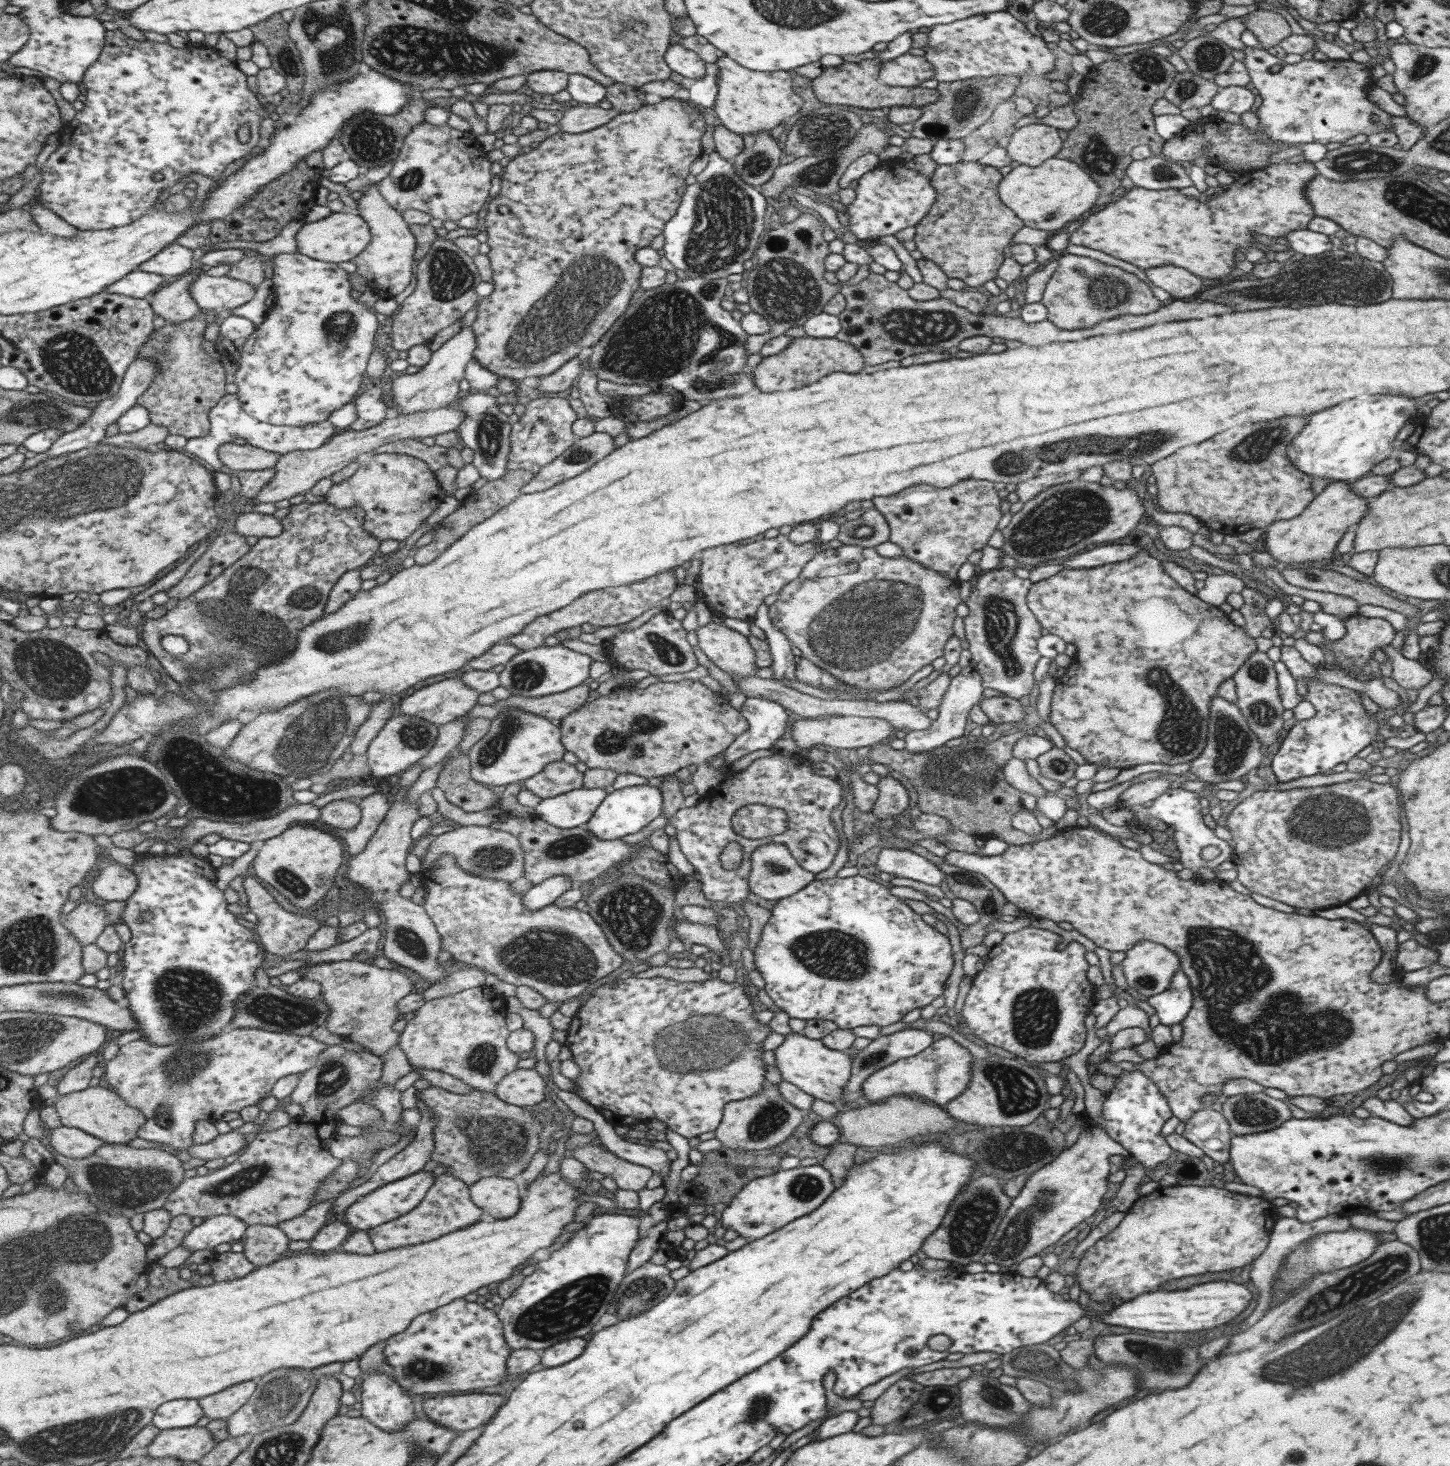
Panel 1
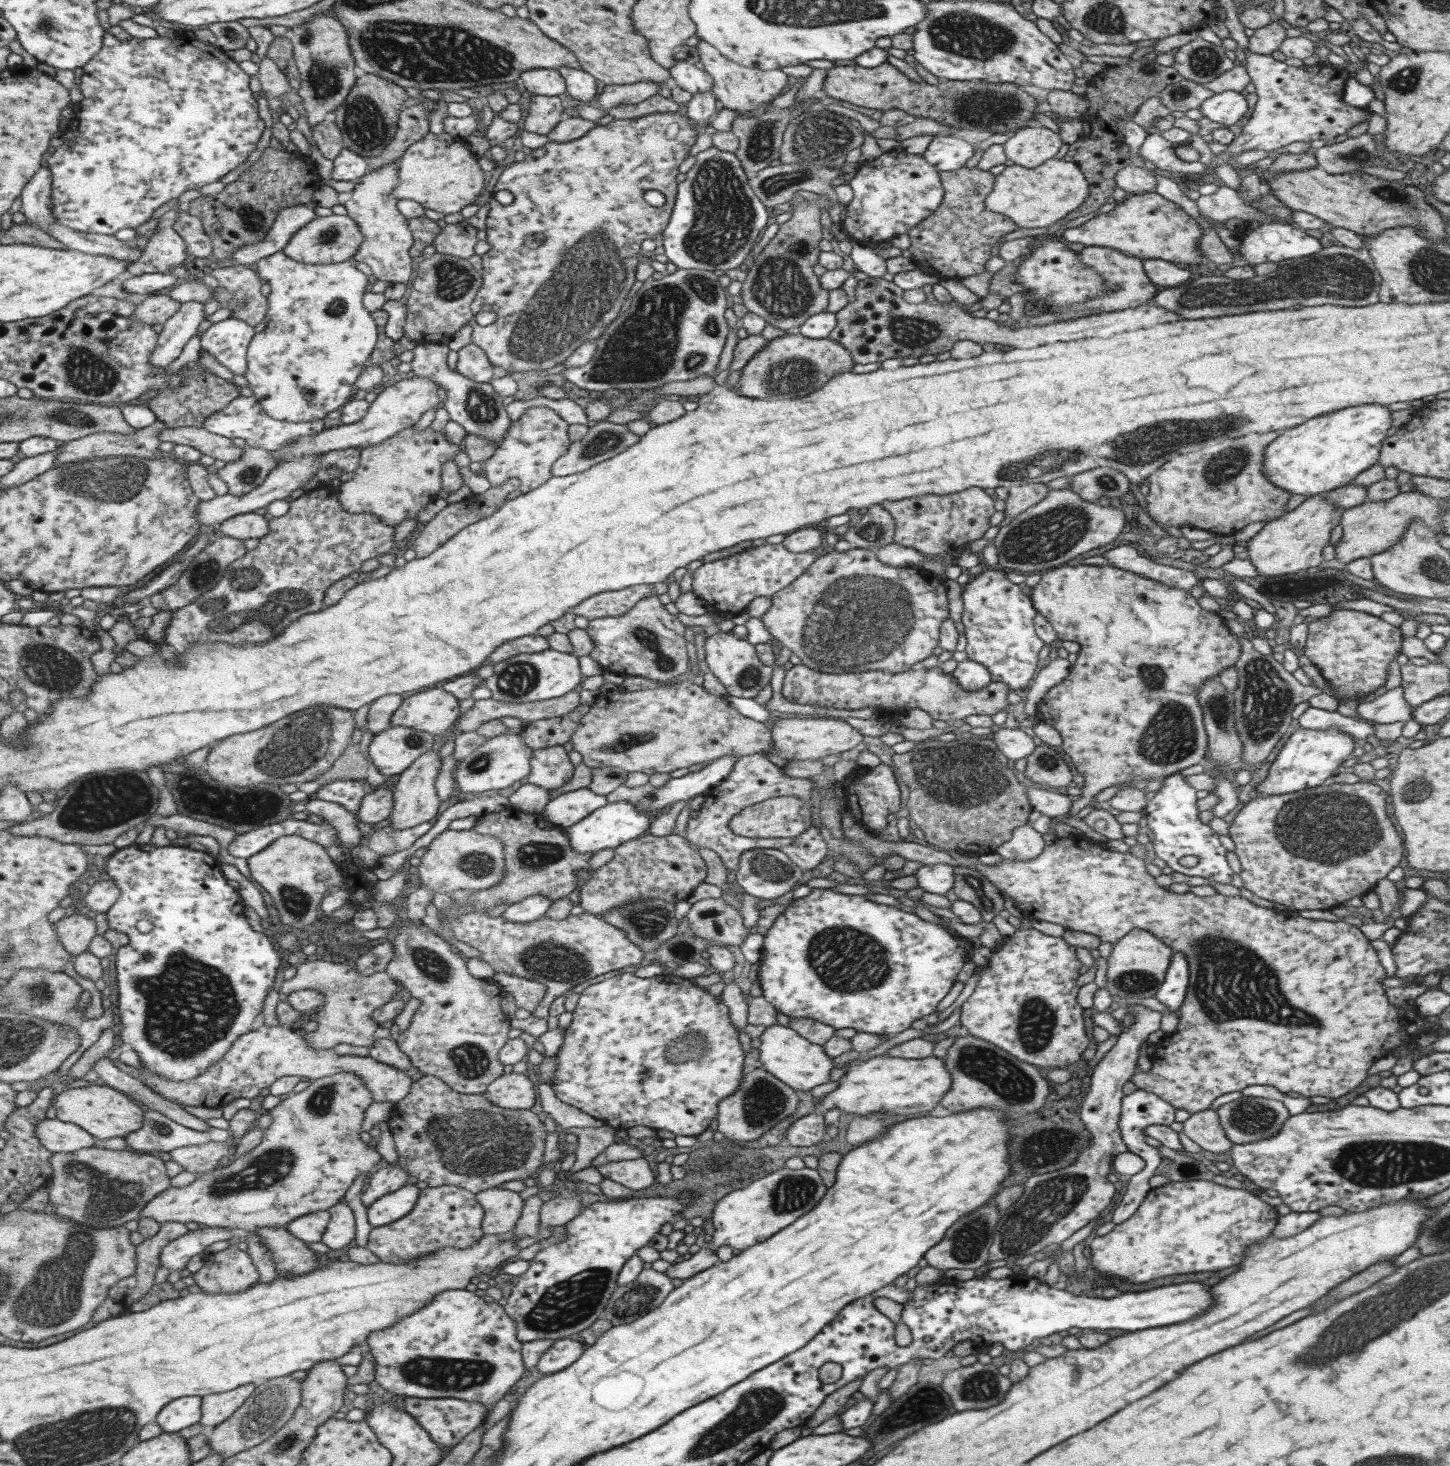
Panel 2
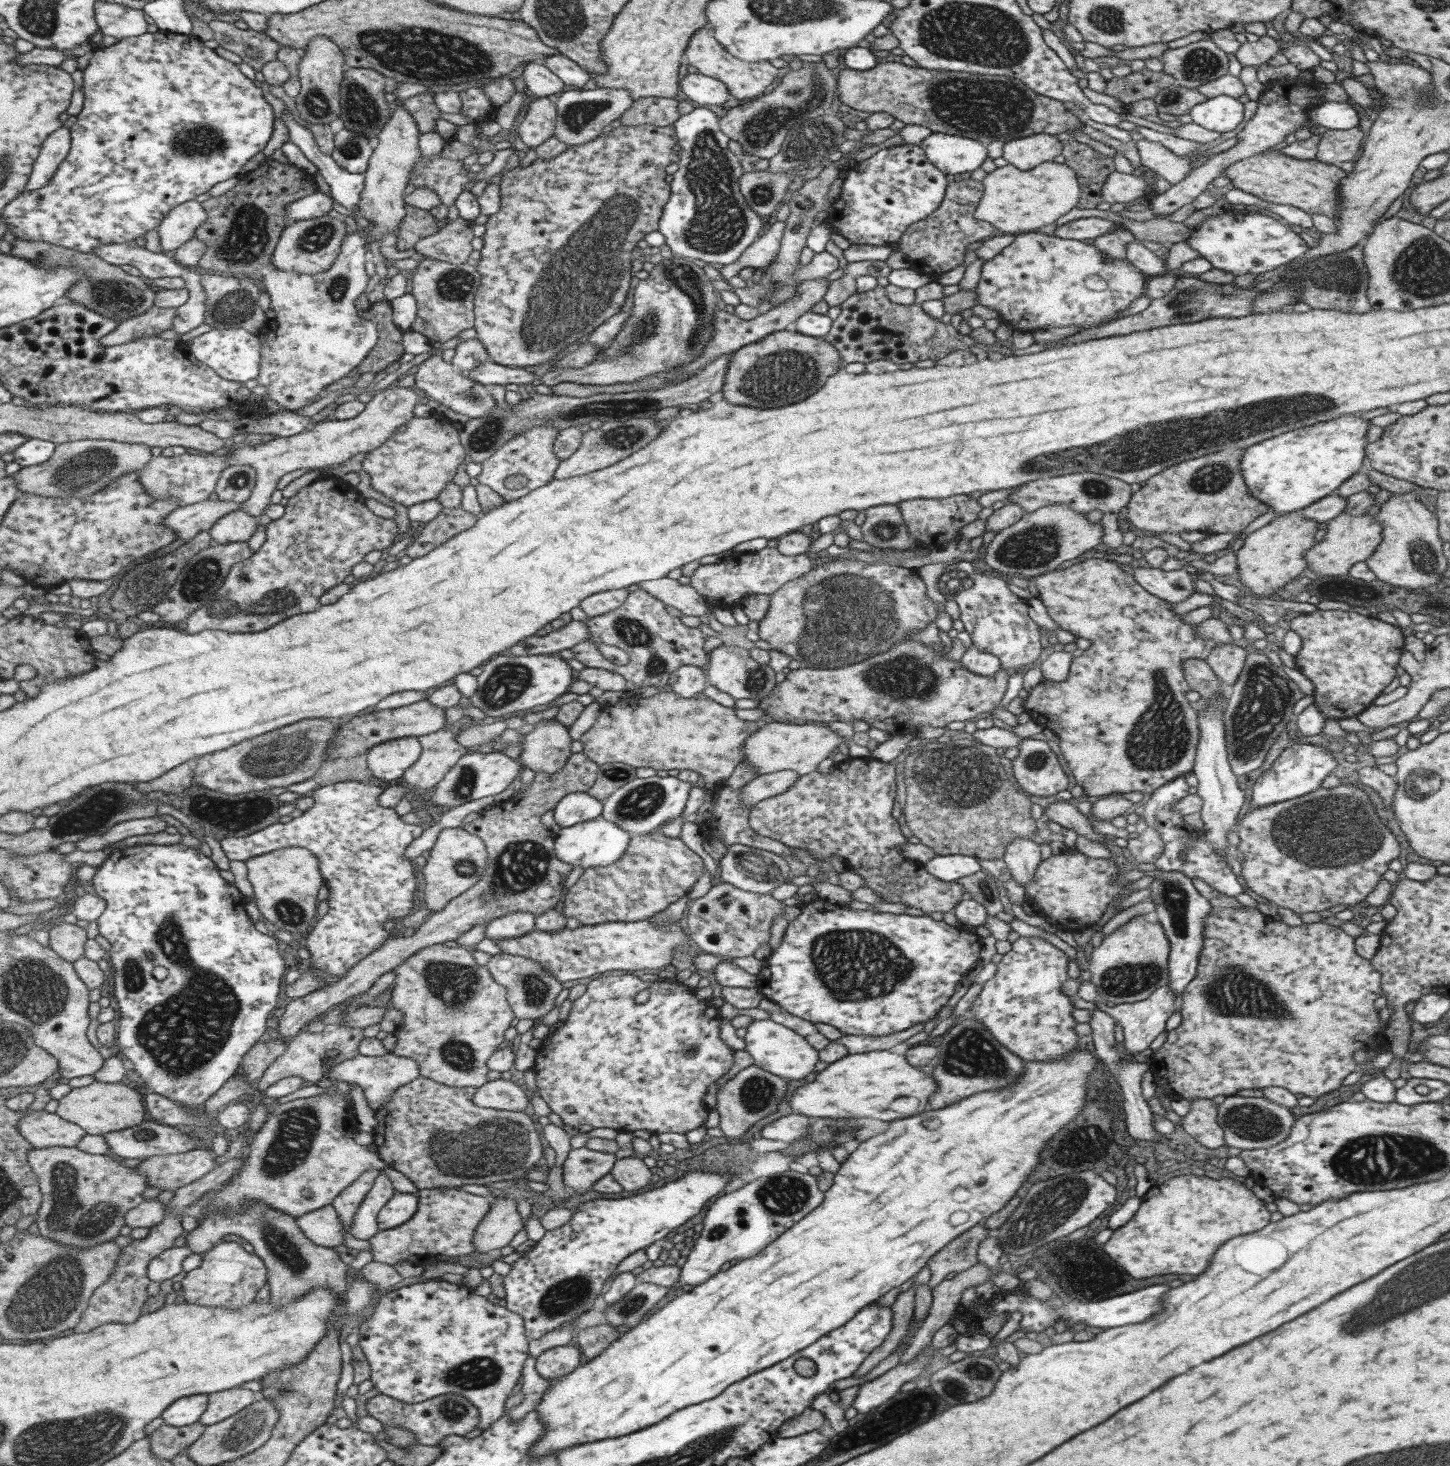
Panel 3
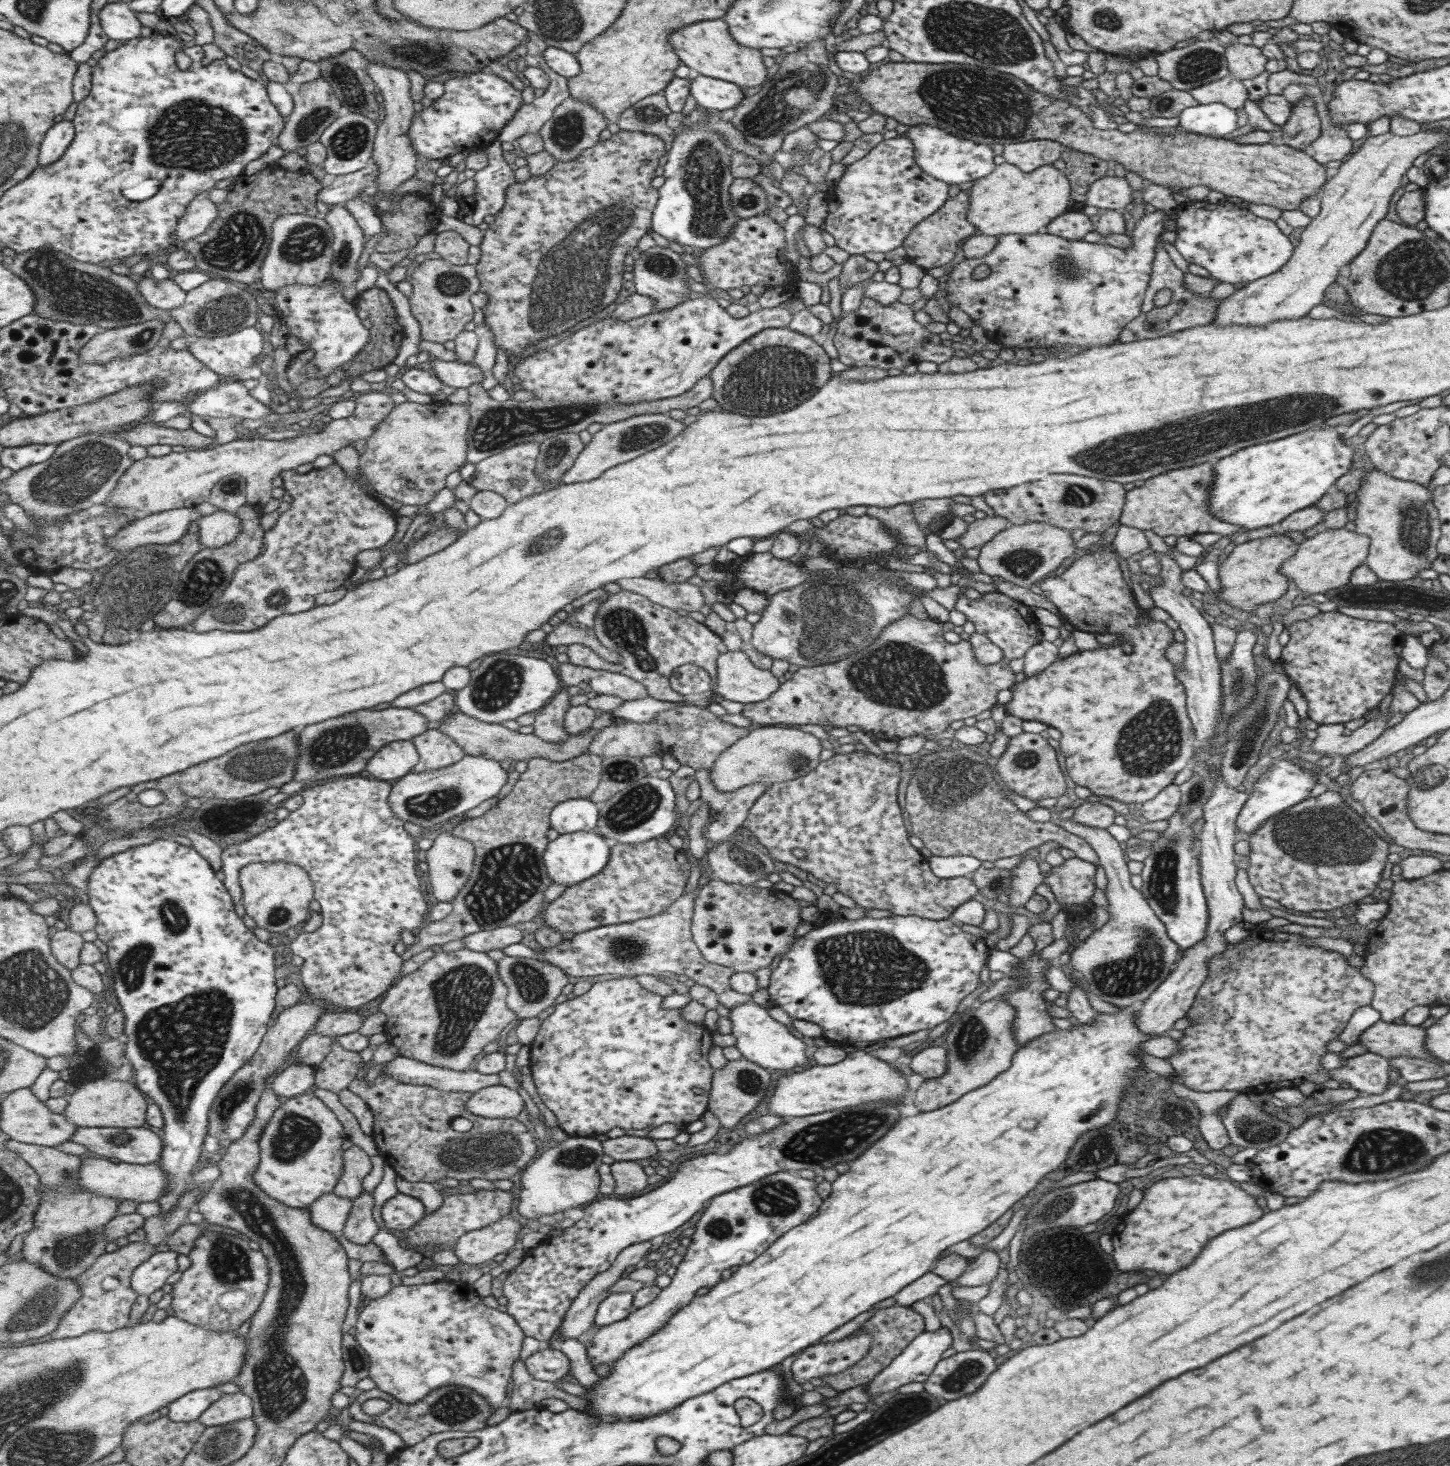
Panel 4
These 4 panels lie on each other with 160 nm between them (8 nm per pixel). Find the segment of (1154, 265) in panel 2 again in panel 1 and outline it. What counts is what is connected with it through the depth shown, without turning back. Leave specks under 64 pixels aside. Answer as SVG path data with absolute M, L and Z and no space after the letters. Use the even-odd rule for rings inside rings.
M1157 266L1157 268L1147 268L1144 270L1145 278L1165 290L1170 294L1171 300L1190 298L1196 292L1199 292L1205 285L1201 284L1201 280L1193 274L1189 274L1183 268L1177 266Z

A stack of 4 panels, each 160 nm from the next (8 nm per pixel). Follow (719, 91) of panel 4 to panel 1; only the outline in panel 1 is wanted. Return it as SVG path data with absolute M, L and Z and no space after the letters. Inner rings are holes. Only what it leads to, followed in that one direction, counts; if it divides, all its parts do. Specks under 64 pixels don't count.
M680 43L669 44L663 58L670 72L677 72L686 82L705 76L705 62L693 51L681 47Z

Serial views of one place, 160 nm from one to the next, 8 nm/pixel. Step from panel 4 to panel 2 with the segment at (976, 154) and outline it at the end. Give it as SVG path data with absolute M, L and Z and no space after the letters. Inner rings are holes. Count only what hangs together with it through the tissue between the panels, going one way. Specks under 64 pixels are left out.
M935 135L922 155L938 171L951 171L964 166L973 156L973 148L969 142L955 138L953 135Z

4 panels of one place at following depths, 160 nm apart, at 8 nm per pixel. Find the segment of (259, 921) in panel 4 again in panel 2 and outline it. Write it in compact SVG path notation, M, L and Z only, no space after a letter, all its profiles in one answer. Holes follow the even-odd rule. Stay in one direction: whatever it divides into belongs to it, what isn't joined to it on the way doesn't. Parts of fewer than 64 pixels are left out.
M284 836L272 846L247 860L252 880L270 894L280 922L311 933L318 928L322 918L321 903L331 886L343 889L344 873L324 846L303 836Z

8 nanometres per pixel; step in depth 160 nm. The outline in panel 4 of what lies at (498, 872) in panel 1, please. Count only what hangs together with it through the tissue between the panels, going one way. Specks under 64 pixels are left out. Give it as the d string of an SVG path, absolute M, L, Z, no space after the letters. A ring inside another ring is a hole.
M448 827L439 828L439 834L426 850L425 857L431 896L438 902L451 902L469 878L473 859L473 845L468 840L451 835Z

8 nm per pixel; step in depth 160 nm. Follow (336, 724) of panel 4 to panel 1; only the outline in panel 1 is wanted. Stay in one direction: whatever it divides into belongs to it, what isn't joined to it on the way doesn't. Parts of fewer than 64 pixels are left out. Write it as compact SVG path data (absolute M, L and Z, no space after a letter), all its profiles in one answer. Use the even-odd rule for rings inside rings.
M449 678L401 698L397 713L419 717L439 726L465 715L477 704L479 695L461 678Z

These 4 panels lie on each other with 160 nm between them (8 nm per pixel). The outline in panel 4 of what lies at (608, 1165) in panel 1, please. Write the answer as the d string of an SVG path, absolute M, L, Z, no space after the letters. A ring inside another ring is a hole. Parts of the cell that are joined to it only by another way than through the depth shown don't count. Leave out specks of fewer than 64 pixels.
M615 1161L609 1165L615 1194L641 1192L647 1186L647 1176L634 1161Z

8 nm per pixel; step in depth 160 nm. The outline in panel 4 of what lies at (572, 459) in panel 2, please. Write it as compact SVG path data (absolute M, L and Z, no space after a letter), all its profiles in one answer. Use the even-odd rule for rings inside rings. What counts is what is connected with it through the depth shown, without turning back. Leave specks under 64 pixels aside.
M666 413L637 415L603 424L603 427L592 435L589 443L581 449L574 463L561 477L560 483L572 484L593 480L616 464L633 460L649 450L663 446L666 442L673 440L683 429L684 424L681 421L673 420Z

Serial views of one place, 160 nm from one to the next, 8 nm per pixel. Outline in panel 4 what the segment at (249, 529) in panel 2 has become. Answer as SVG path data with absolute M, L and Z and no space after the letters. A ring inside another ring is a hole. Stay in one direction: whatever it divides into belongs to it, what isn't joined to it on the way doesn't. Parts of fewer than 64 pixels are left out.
M219 511L198 520L204 548L222 547L233 542L242 529L242 520L233 512Z

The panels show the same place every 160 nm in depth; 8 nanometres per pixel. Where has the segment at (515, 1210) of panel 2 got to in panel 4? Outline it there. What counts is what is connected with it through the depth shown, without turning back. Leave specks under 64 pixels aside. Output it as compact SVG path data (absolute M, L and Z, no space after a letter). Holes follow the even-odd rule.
M507 1214L493 1224L465 1232L465 1234L459 1236L453 1244L453 1254L457 1257L458 1262L463 1264L484 1266L493 1256L497 1256L501 1252L508 1252L509 1248L515 1244L515 1235L522 1232L520 1228L519 1223L512 1220Z

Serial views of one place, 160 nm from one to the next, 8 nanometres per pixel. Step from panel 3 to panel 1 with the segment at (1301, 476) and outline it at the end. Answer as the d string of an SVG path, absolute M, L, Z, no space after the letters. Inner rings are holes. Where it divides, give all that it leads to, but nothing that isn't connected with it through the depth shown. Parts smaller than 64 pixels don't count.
M1359 396L1345 400L1333 408L1325 408L1313 416L1285 447L1290 464L1311 479L1325 478L1354 481L1369 473L1373 466L1396 454L1399 442L1395 434L1417 415L1408 396Z

